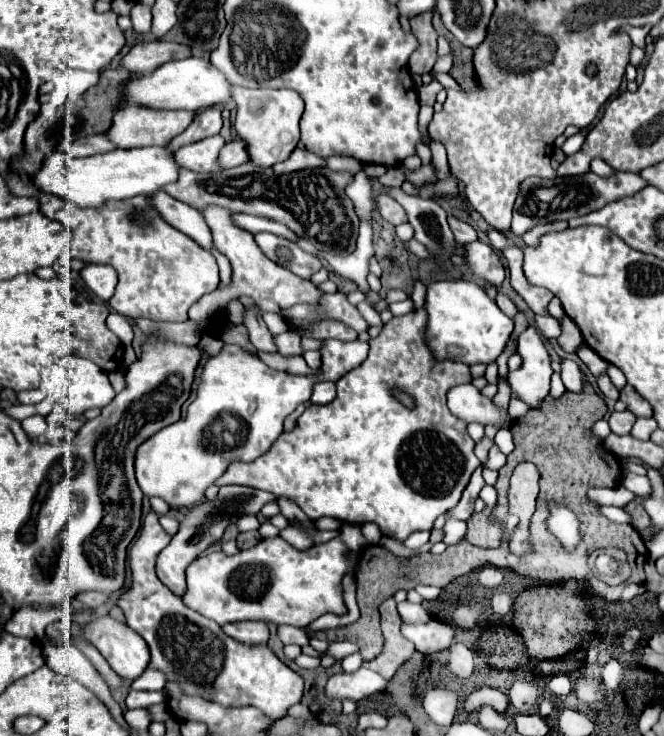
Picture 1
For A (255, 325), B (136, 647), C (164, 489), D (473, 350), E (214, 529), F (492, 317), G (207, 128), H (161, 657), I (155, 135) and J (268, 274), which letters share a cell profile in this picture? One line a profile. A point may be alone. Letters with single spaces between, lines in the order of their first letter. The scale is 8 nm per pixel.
A
B
C
D F
E
G
H
I
J

